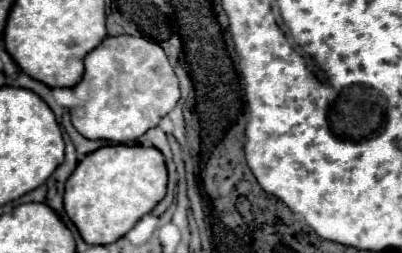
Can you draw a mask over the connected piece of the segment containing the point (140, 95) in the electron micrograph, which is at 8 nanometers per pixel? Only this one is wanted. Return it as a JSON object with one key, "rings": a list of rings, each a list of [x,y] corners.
{"rings":[[[130,35],[106,37],[92,53],[86,55],[84,67],[86,67],[84,77],[74,87],[74,95],[78,99],[84,99],[86,105],[70,109],[72,123],[78,129],[78,133],[82,133],[84,137],[106,139],[106,141],[114,141],[114,143],[132,143],[138,137],[142,137],[148,129],[156,127],[158,121],[164,115],[168,115],[180,99],[178,77],[176,77],[174,69],[170,67],[166,53],[162,51],[160,45],[156,45],[144,37],[130,37]]]}

